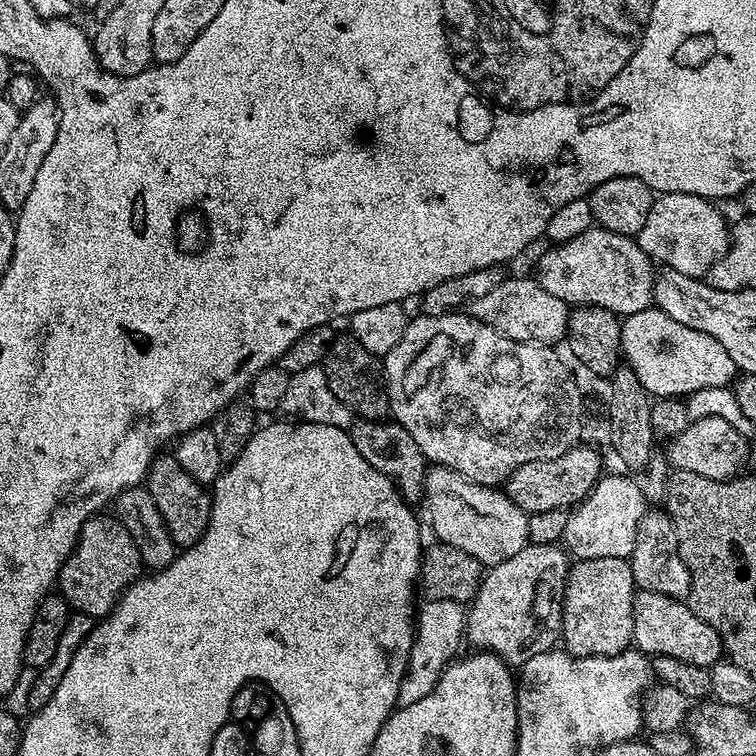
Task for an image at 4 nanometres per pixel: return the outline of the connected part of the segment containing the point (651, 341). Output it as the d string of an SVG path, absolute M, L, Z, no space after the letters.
M661 308L638 310L638 314L623 317L620 326L620 351L630 362L638 382L653 398L687 398L707 388L727 388L737 379L738 369L734 358L726 354L726 346L702 330L674 322Z

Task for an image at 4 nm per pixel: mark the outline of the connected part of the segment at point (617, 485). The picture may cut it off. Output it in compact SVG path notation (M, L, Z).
M601 475L592 493L568 512L563 547L576 560L590 558L628 558L638 538L638 522L646 511L644 489L628 476Z

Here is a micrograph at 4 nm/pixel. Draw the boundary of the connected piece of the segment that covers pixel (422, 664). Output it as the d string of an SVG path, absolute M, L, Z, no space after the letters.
M425 599L422 604L424 605L421 608L419 605L418 608L418 627L412 637L412 649L408 655L408 665L404 670L404 677L396 699L397 705L401 708L419 702L421 698L426 698L426 694L430 694L430 690L434 690L434 686L439 682L440 676L444 672L444 667L457 659L456 647L459 646L460 640L462 644L466 636L466 608L463 603L454 600Z

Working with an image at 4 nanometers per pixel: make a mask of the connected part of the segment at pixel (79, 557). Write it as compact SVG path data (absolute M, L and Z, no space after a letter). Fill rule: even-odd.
M97 514L84 523L80 537L76 539L76 549L60 567L58 592L69 609L93 618L103 618L112 611L120 593L141 575L140 560L142 553L136 549L126 526L115 515Z

